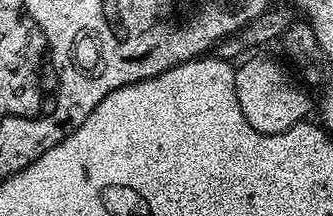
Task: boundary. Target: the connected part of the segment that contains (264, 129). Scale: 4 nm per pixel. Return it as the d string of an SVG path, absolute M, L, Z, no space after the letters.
M249 59L242 67L236 68L235 97L239 101L239 109L243 113L243 117L247 117L249 124L261 135L276 135L279 131L286 131L288 127L302 122L308 116L305 115L308 111L310 114L311 99L305 96L304 89L306 90L306 88L296 78L294 79L273 59Z

